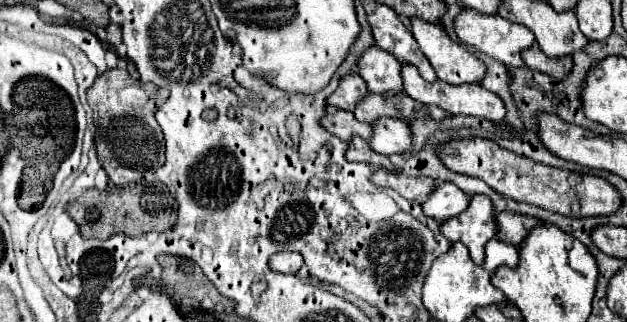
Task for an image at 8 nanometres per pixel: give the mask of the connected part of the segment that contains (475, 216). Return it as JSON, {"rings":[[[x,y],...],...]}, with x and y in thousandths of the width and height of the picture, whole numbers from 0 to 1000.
{"rings":[[[753,606],[750,637],[721,680],[711,680],[702,699],[702,724],[718,748],[737,748],[750,773],[756,817],[772,811],[772,761],[791,736],[788,643],[775,606]]]}

